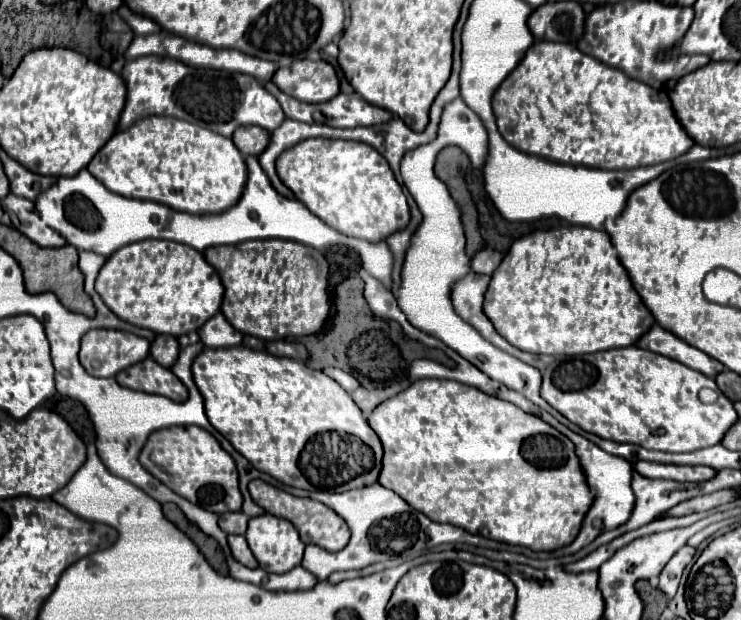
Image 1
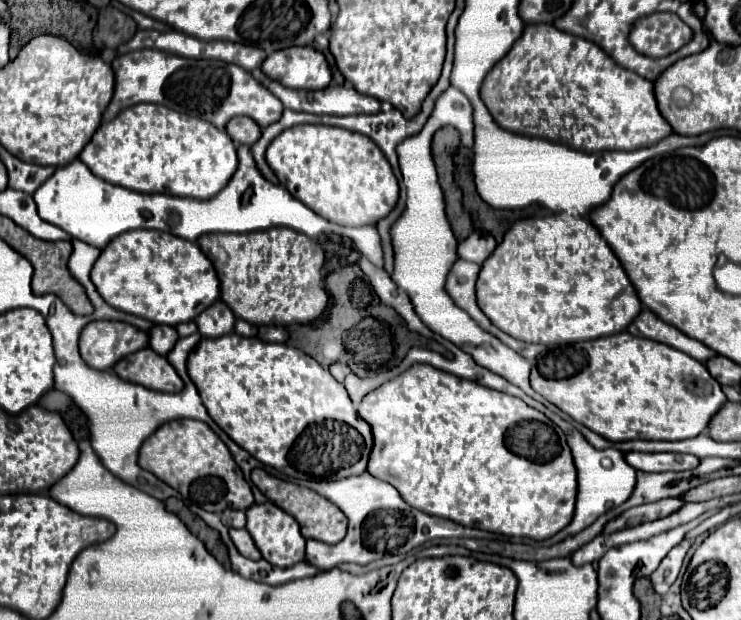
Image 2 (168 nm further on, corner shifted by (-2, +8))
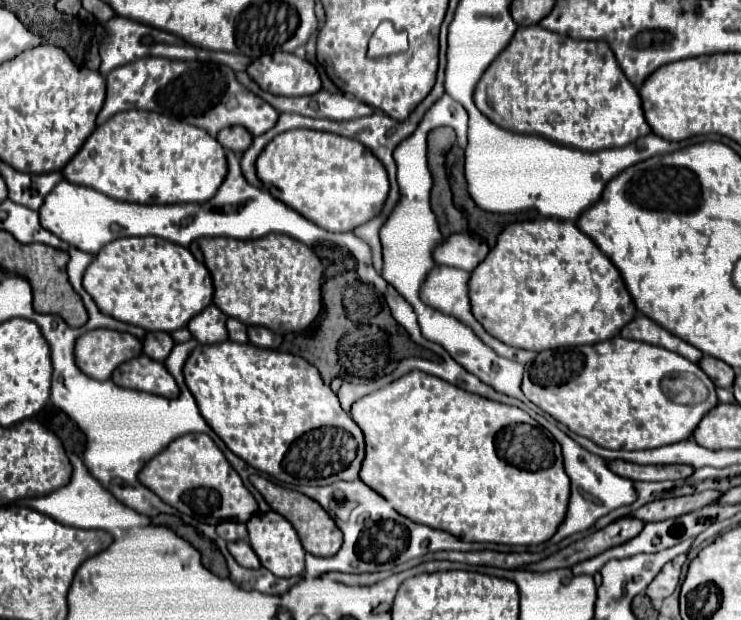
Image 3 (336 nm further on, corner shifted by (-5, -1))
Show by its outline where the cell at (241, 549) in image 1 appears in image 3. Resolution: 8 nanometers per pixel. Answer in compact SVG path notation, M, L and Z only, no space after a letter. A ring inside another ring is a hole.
M231 541L227 543L229 553L235 557L235 561L247 569L259 569L259 557L255 555L255 551L251 549L251 545L247 541Z

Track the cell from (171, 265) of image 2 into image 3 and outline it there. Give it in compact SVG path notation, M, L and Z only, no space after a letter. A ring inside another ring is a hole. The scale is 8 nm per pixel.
M123 237L105 245L105 249L97 253L95 261L85 271L83 287L93 297L93 301L97 301L101 313L143 327L145 331L171 333L181 327L187 327L187 323L197 313L201 313L207 305L213 303L213 279L209 269L199 263L189 249L157 237Z

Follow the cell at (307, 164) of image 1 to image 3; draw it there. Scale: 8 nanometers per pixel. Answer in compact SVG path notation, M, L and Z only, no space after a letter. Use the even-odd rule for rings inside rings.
M295 129L285 131L283 135L277 135L259 155L257 163L257 175L263 181L267 189L277 189L277 197L285 201L291 209L307 217L309 221L317 223L319 227L335 233L353 231L365 221L371 221L377 217L387 201L389 195L389 177L381 161L365 149L359 141L353 141L349 137L341 137L335 133L323 133L323 131L309 131L309 129Z

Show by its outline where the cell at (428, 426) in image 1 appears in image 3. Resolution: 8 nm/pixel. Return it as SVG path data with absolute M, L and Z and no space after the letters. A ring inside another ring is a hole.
M411 371L397 381L381 387L375 393L365 395L363 399L355 401L351 407L353 421L361 427L367 443L367 453L361 469L361 481L367 483L373 491L383 495L385 499L391 501L395 509L401 511L401 515L409 517L415 523L429 525L433 529L441 529L447 533L453 533L455 537L461 537L463 541L481 541L481 543L503 543L503 545L541 545L547 539L555 535L559 525L565 521L567 507L569 507L569 495L571 495L571 481L565 473L563 467L563 453L561 445L555 441L555 437L545 431L533 417L529 417L523 409L511 407L505 403L491 401L487 397L469 393L465 389L453 387L447 381L441 381L439 377L421 373L421 371Z

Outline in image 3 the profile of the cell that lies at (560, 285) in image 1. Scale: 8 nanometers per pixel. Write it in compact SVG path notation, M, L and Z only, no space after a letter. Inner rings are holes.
M535 219L509 225L489 251L489 257L471 273L471 309L477 321L499 341L529 351L589 345L613 339L635 317L635 303L619 269L601 249L577 229L573 221Z

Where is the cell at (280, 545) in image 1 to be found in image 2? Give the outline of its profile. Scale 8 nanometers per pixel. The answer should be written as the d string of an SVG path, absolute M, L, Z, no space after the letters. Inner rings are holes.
M272 502L254 504L254 506L250 506L246 510L246 518L248 518L246 530L250 532L252 540L258 544L258 550L260 550L264 560L268 560L270 564L280 566L280 568L288 568L288 566L294 566L294 564L304 560L304 544L306 542L304 542L304 538L300 534L300 526L282 508L278 508Z

